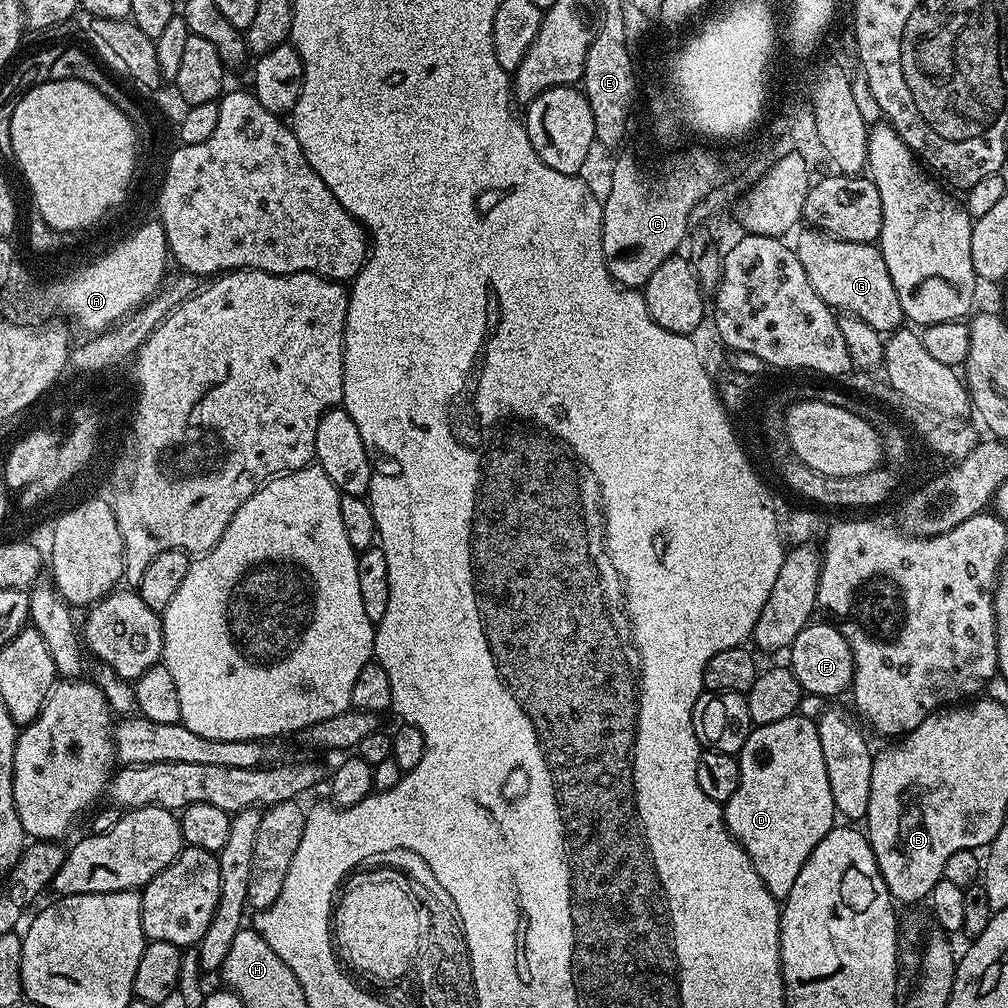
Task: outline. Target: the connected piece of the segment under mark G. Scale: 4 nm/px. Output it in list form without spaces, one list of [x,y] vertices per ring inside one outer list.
[[[811,226],[805,232],[797,231],[794,251],[798,262],[802,262],[802,270],[806,270],[806,278],[810,278],[810,286],[814,286],[814,294],[822,298],[829,308],[840,314],[857,316],[866,322],[866,326],[874,326],[882,334],[891,334],[905,323],[906,317],[898,302],[898,294],[894,290],[894,282],[890,282],[890,270],[886,270],[886,258],[882,258],[876,244],[862,242],[846,242],[821,232]]]

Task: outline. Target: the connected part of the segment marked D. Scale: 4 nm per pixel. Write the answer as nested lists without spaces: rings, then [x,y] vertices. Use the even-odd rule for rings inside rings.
[[[797,714],[782,718],[782,722],[753,727],[738,759],[738,790],[722,806],[724,821],[733,838],[746,850],[766,890],[783,898],[794,890],[798,870],[802,870],[814,846],[826,838],[838,820],[816,720]]]

